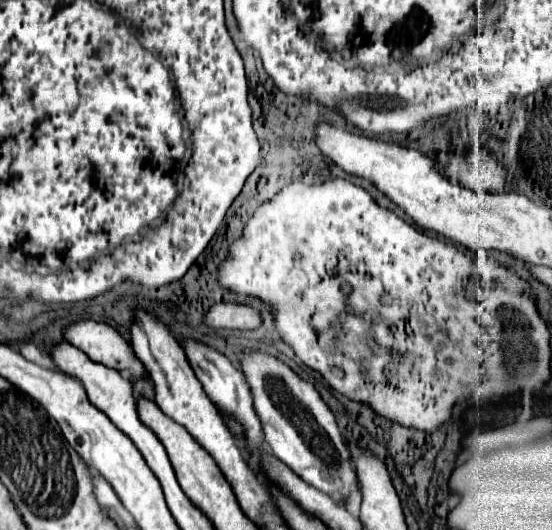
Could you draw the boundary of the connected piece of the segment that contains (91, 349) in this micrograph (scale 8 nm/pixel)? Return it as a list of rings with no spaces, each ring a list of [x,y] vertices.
[[[88,319],[88,321],[76,321],[76,323],[70,323],[64,327],[64,339],[68,343],[72,343],[76,349],[84,351],[92,361],[96,363],[102,363],[110,369],[116,369],[116,371],[128,371],[128,379],[130,383],[136,383],[136,381],[142,381],[142,379],[148,379],[150,381],[150,375],[146,373],[146,367],[136,359],[132,347],[128,345],[128,341],[122,337],[120,331],[116,331],[114,327],[110,327],[108,323],[102,323],[102,321],[94,321],[94,319]]]

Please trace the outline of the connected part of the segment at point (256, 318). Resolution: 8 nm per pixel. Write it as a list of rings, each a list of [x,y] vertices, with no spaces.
[[[218,303],[206,313],[206,325],[214,329],[256,329],[262,325],[262,311],[246,303]]]

